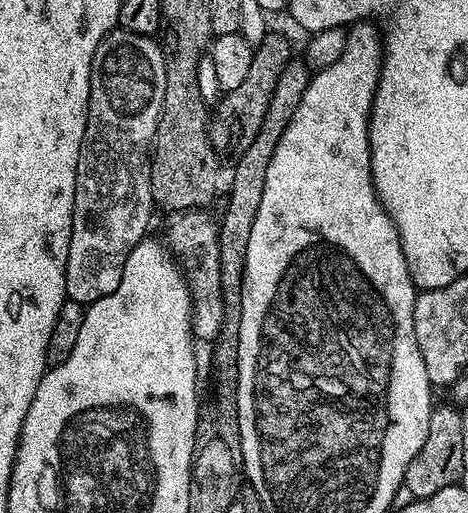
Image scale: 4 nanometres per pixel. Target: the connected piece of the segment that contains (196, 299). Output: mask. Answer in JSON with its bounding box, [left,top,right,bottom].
[165,209,225,340]

